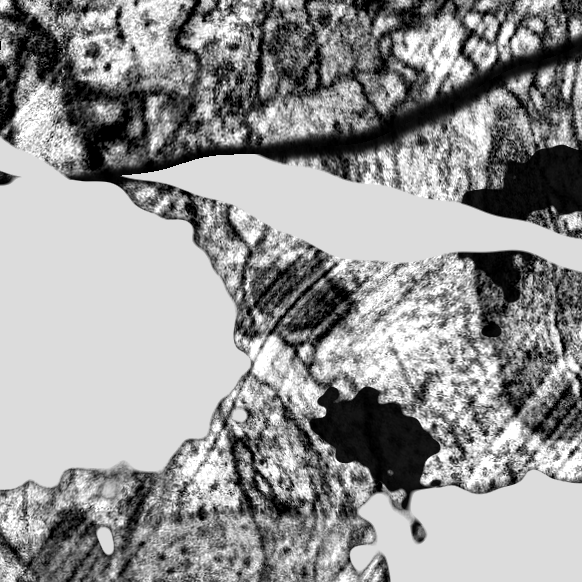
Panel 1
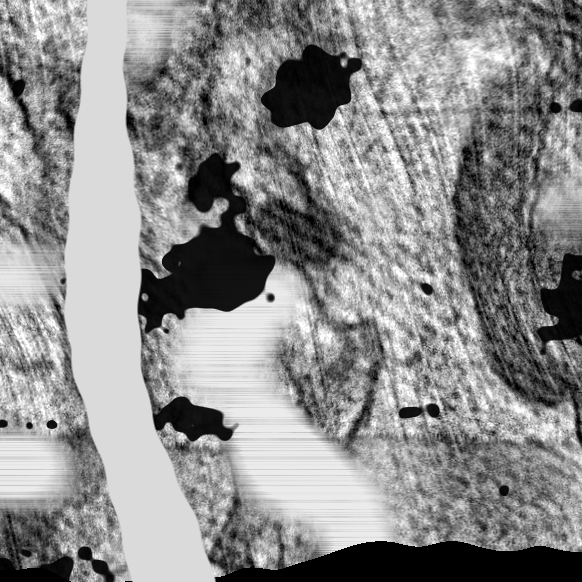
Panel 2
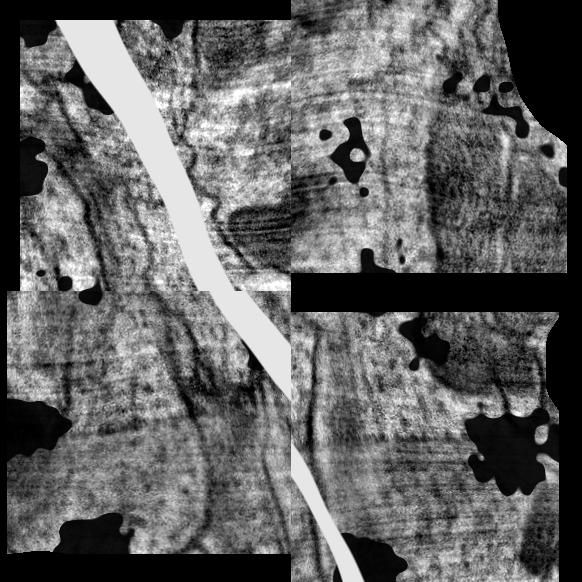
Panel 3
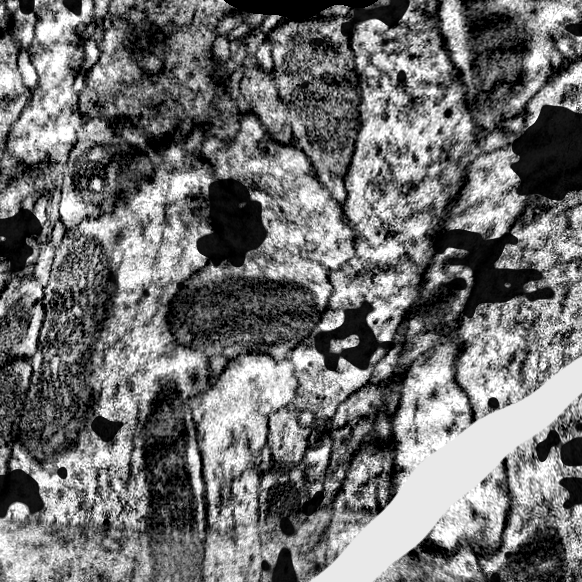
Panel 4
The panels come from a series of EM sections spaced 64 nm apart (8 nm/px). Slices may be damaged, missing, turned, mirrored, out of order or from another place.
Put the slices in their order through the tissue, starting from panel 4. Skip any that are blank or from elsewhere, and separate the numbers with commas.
4, 3, 1, 2

